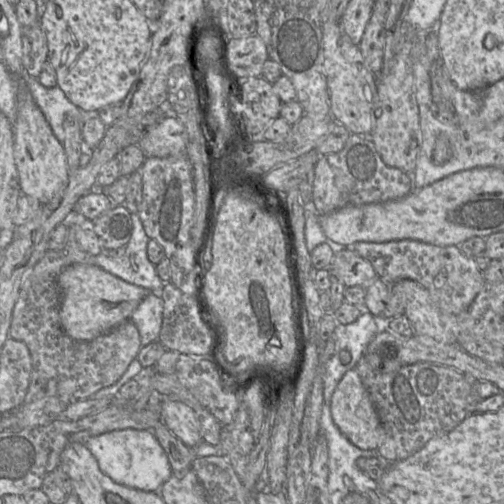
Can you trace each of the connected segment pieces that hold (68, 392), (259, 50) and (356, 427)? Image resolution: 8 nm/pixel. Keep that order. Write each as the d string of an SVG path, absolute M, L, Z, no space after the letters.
M68 222L67 241L60 250L47 250L43 257L33 266L22 282L18 299L12 312L9 336L22 341L28 347L32 359L32 371L24 404L37 402L45 397L54 396L66 404L87 399L102 388L116 383L125 373L130 363L137 358L140 350L140 335L134 323L128 319L91 341L78 341L69 337L64 331L59 317L61 293L58 286L60 272L72 264L94 264L94 256L82 250L75 238L74 222Z
M224 33L224 61L240 79L258 77L262 74L265 61L269 58L267 48L257 35L231 38Z
M355 369L347 371L331 398L331 416L340 432L361 450L378 450L383 442L383 427L370 395Z

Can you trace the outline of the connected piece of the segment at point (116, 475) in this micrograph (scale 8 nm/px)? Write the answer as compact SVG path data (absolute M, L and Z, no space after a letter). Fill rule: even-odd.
M114 430L89 437L84 444L96 459L100 470L119 485L159 493L161 486L172 475L167 455L151 430Z

